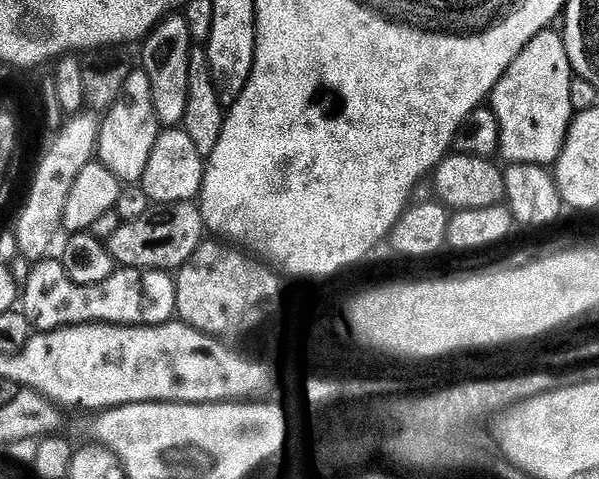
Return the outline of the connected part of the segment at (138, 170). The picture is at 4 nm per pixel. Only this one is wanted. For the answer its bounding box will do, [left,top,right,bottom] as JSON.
[98,70,161,185]

